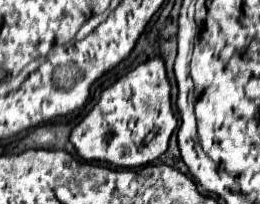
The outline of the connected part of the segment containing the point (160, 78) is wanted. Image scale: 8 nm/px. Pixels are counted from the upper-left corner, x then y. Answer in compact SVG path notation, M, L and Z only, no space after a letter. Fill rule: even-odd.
M158 55L106 87L94 109L72 129L70 143L84 161L100 161L122 169L144 167L166 149L178 121L172 111L172 87L164 59Z

